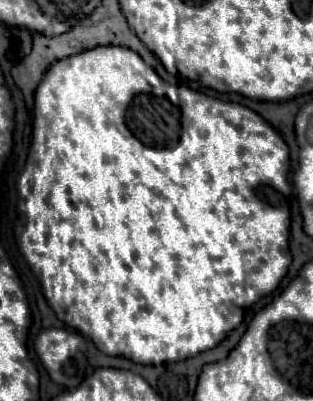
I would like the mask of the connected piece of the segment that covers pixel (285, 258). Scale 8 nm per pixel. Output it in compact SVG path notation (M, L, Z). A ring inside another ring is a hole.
M99 45L55 61L47 69L43 81L35 91L32 145L18 183L19 196L23 200L18 203L19 209L22 210L16 229L19 247L33 273L39 275L44 294L55 315L65 325L91 337L103 353L121 355L143 365L183 361L215 347L227 331L242 323L247 308L267 293L275 291L273 285L277 287L287 274L287 267L291 263L287 247L287 193L291 191L287 185L287 167L289 149L285 141L259 113L239 103L225 103L203 95L199 91L193 91L188 85L169 84L131 49L119 45Z

